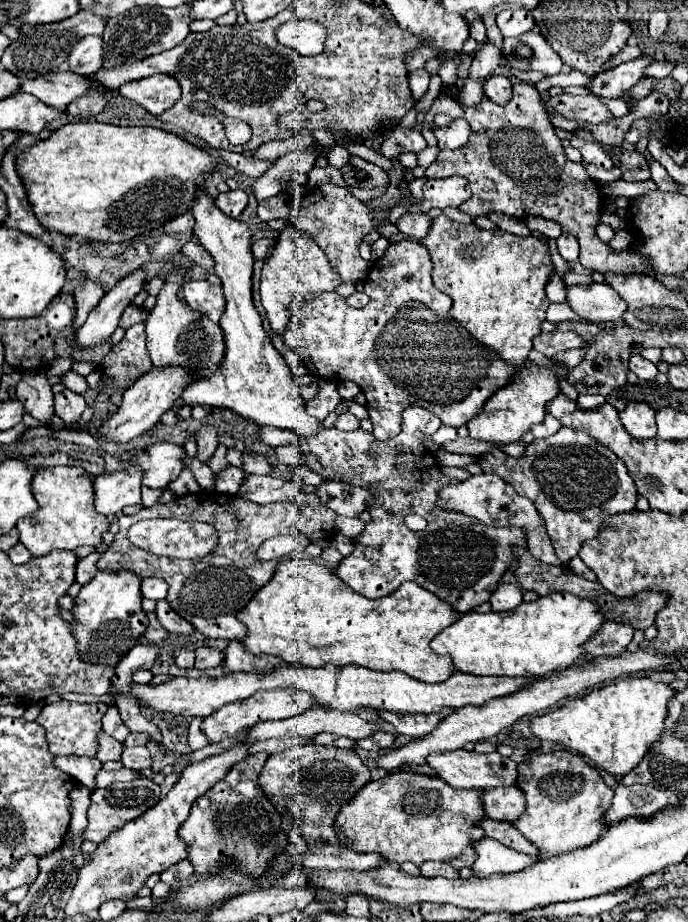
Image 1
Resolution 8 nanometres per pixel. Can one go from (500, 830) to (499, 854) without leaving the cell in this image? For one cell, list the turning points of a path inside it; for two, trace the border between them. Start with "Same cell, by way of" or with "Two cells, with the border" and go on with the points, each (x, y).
Two cells, with the border (482, 835), (496, 839), (496, 841), (500, 841), (506, 847), (517, 849), (522, 853), (533, 855), (539, 852)

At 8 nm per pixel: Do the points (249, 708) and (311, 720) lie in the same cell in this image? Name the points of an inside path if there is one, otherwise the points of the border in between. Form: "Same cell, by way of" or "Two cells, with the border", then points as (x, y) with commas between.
Two cells, with the border (247, 740), (245, 732), (260, 721), (288, 719), (288, 717), (295, 717), (300, 715), (300, 713), (305, 713), (318, 707)

